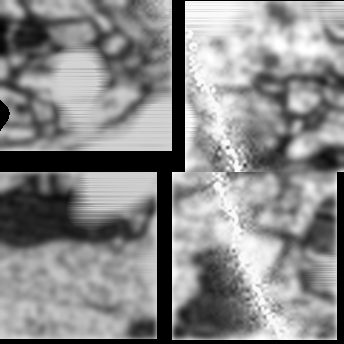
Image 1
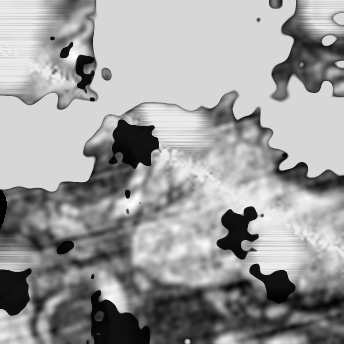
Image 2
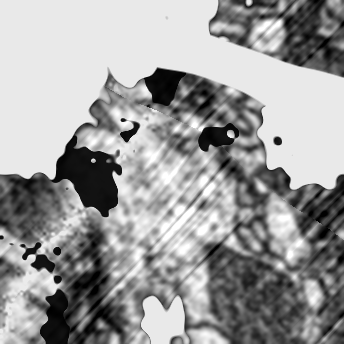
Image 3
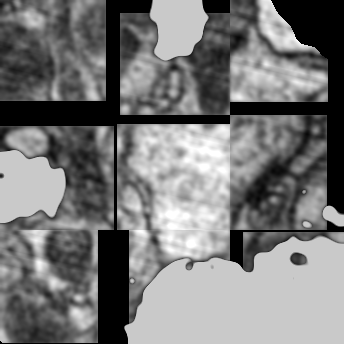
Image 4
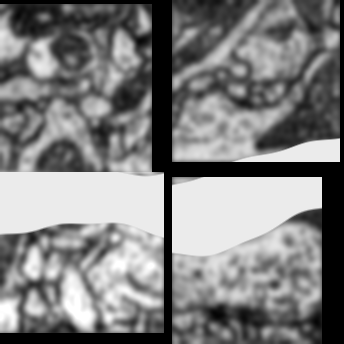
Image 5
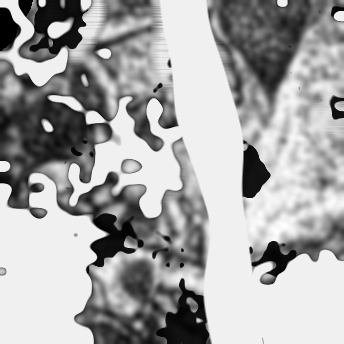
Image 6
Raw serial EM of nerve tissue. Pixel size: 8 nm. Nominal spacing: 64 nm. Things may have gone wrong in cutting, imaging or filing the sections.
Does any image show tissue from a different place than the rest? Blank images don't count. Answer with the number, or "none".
1

